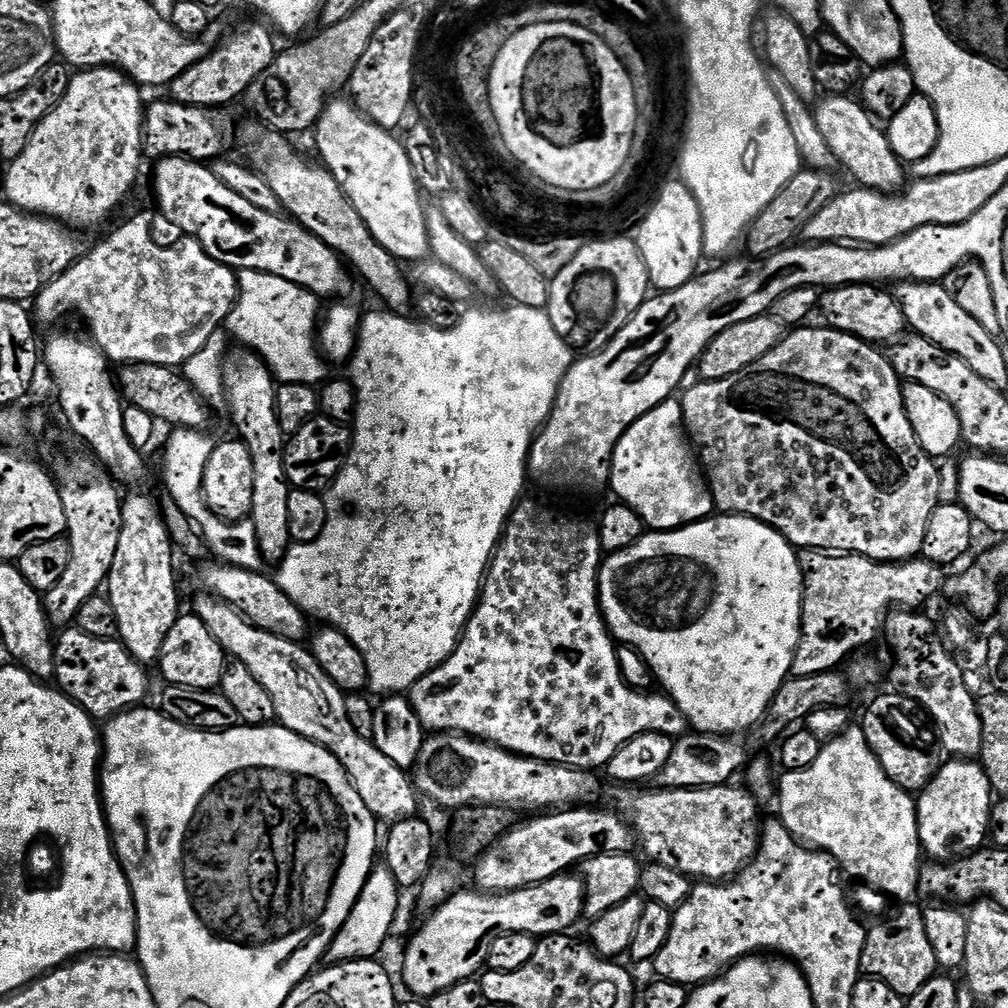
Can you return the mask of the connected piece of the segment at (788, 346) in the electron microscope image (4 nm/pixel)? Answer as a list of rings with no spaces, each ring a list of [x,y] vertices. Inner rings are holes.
[[[796,326],[791,329],[778,342],[778,346],[774,346],[774,350],[770,350],[768,354],[758,358],[758,362],[754,362],[750,366],[746,366],[746,370],[742,370],[738,374],[730,374],[730,378],[722,378],[721,380],[706,380],[696,382],[696,385],[689,390],[685,396],[682,396],[684,405],[684,426],[688,434],[689,441],[700,461],[701,468],[706,473],[708,488],[712,491],[713,505],[721,513],[730,516],[753,516],[755,520],[761,520],[766,526],[770,526],[774,530],[778,530],[778,534],[782,534],[782,538],[786,538],[792,543],[793,548],[797,550],[807,550],[809,548],[817,548],[820,552],[835,552],[837,554],[847,554],[849,556],[865,556],[871,560],[882,560],[885,562],[903,562],[906,560],[915,560],[921,555],[923,543],[926,540],[926,530],[930,525],[931,515],[934,514],[935,508],[941,503],[939,500],[939,472],[937,461],[926,454],[926,450],[922,450],[922,446],[918,442],[918,438],[914,434],[914,426],[910,426],[910,418],[906,418],[906,406],[904,405],[904,384],[900,375],[894,370],[891,359],[887,355],[884,356],[879,347],[875,344],[868,344],[865,340],[859,340],[857,336],[851,336],[845,332],[839,332],[837,328],[829,328],[821,326],[821,328],[808,328],[809,326]]]

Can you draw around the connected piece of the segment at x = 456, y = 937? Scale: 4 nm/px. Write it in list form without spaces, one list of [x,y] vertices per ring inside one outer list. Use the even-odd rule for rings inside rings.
[[[576,874],[555,876],[513,892],[456,891],[445,904],[427,913],[428,921],[413,934],[404,952],[404,984],[412,991],[409,993],[430,998],[458,982],[473,979],[487,965],[490,946],[502,934],[525,932],[543,938],[572,930],[584,916],[584,881],[572,875]]]

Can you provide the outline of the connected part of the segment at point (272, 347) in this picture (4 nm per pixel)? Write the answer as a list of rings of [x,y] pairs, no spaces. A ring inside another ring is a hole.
[[[241,268],[236,272],[236,304],[228,315],[226,332],[233,341],[241,340],[249,353],[263,360],[273,380],[280,384],[316,386],[326,376],[326,360],[318,347],[320,305],[321,301],[310,290],[286,282],[286,278]]]

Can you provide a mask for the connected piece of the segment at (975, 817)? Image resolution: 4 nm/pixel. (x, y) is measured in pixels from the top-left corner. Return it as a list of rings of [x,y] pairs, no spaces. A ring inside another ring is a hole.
[[[952,758],[941,763],[939,770],[934,774],[934,778],[918,793],[916,800],[916,817],[918,818],[921,849],[927,855],[929,852],[932,855],[929,857],[936,862],[951,862],[983,849],[990,836],[993,807],[992,783],[988,780],[988,775],[984,773],[983,763],[972,758]]]

